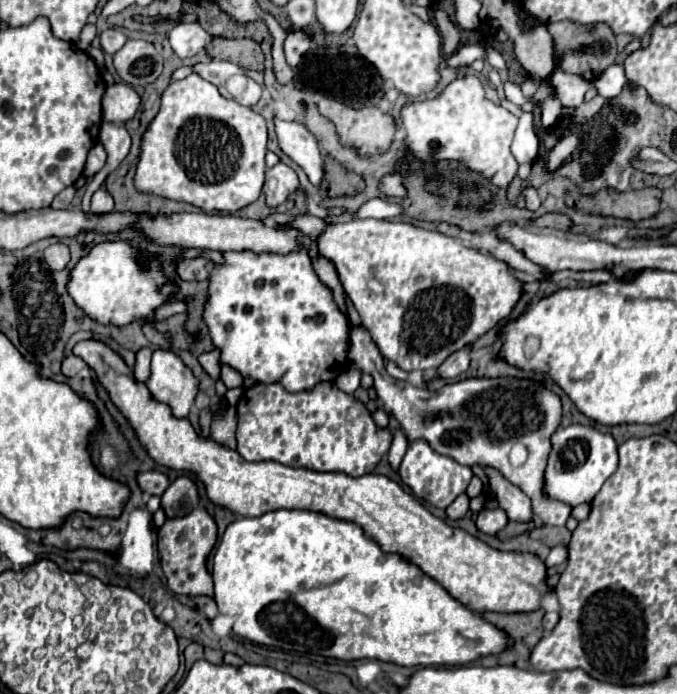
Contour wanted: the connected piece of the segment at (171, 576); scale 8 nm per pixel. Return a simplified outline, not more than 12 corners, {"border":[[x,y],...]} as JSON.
{"border":[[206,508],[168,518],[158,554],[176,594],[212,596],[206,558],[218,528]]}

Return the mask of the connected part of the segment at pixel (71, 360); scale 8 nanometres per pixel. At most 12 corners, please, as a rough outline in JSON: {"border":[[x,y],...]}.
{"border":[[78,356],[64,358],[62,374],[76,376],[84,366]]}

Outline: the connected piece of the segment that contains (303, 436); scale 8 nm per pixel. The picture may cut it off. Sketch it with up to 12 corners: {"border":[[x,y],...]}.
{"border":[[332,382],[254,384],[244,460],[364,476],[392,444]]}

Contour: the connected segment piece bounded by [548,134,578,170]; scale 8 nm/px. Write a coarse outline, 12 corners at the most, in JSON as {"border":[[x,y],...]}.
{"border":[[574,134],[562,138],[548,154],[548,170],[556,170],[576,150]]}

